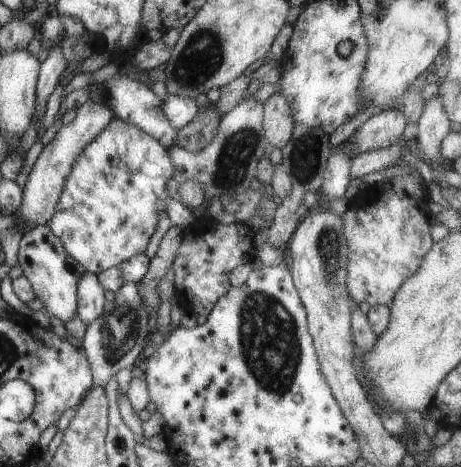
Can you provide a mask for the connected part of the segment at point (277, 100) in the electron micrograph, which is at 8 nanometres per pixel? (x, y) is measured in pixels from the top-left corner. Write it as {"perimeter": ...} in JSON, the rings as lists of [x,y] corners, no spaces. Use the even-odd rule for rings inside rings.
{"perimeter":[[[281,92],[273,93],[262,103],[262,129],[267,142],[279,149],[287,144],[294,117]]]}

